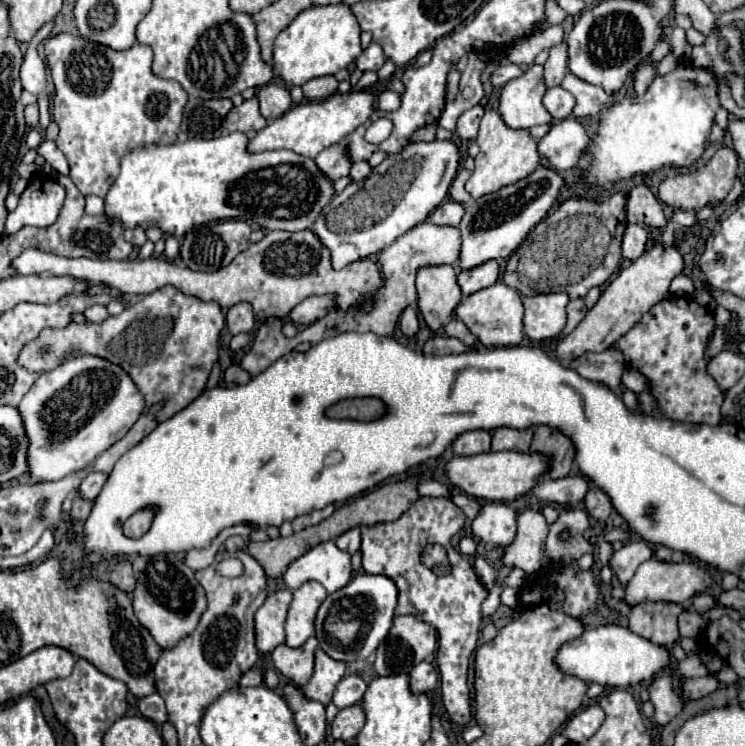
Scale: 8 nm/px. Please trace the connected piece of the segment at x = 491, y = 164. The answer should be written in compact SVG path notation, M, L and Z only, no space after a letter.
M486 108L482 122L480 122L480 132L478 132L478 146L480 154L476 156L476 170L472 172L470 180L466 182L466 190L470 192L472 198L480 198L492 192L498 192L504 186L516 184L518 180L530 176L538 166L540 166L540 152L538 152L538 142L530 136L528 130L514 130L504 124L504 120L498 116L494 108Z

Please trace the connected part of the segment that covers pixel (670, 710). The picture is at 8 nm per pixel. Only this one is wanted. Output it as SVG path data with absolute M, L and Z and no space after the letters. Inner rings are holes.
M666 672L660 678L656 678L650 684L648 692L650 692L650 702L656 708L654 718L658 724L662 724L662 726L668 724L682 710L682 702L672 688L672 672Z

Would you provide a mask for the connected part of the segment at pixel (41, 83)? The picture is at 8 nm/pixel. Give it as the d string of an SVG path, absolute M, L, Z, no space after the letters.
M53 21L45 24L30 41L28 52L24 54L22 70L20 70L20 80L22 80L24 90L28 90L36 96L46 94L46 66L44 66L44 60L38 56L37 46L49 36L53 25Z

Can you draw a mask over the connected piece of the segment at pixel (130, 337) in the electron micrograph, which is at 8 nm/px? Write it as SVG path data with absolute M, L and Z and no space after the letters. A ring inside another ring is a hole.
M174 286L158 288L150 296L142 296L136 304L128 306L120 316L106 318L102 324L70 324L62 330L44 330L34 342L24 346L18 362L32 370L54 370L68 350L102 356L120 364L144 394L146 408L158 400L168 400L158 412L158 422L168 420L186 408L202 390L208 380L212 364L218 360L218 336L224 326L224 314L218 304L186 296Z

